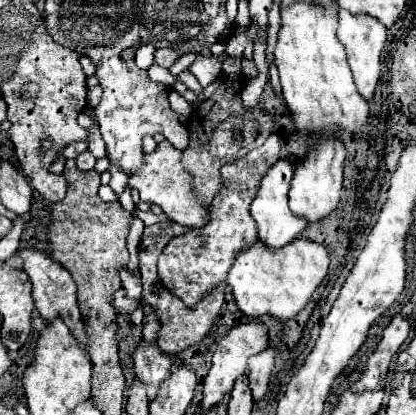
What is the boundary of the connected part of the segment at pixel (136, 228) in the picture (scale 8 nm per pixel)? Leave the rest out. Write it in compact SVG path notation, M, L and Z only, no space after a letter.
M134 217L134 223L130 227L130 235L128 235L128 253L130 253L130 263L128 267L138 267L138 243L142 239L142 231L144 231L144 225L140 219Z

